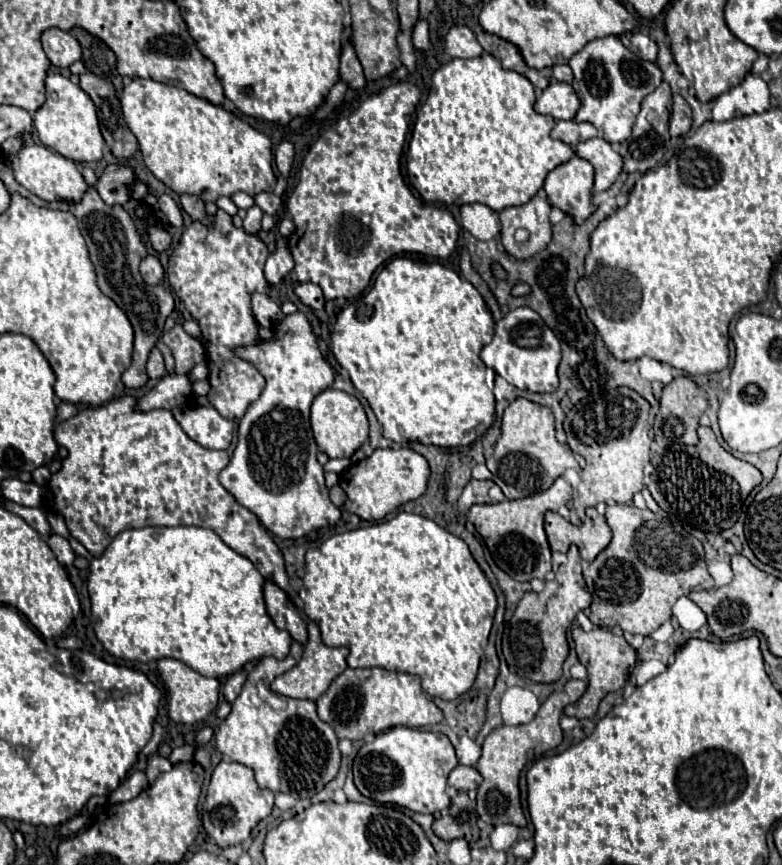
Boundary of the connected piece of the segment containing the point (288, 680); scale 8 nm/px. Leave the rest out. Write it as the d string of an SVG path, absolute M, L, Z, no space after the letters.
M308 620L308 648L304 650L302 660L288 672L280 674L274 678L274 682L270 684L270 688L280 694L280 696L288 696L288 698L308 698L308 700L318 700L330 686L330 682L340 676L348 666L346 666L346 658L348 658L348 650L342 648L328 648L322 638L320 638L320 628Z

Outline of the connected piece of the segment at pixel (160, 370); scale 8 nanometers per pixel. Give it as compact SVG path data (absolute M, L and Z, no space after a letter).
M154 348L154 350L150 352L150 358L148 358L148 364L146 364L146 370L148 370L148 376L154 378L154 380L158 380L158 378L162 378L162 376L166 374L164 358L162 358L162 354L160 354L158 348Z

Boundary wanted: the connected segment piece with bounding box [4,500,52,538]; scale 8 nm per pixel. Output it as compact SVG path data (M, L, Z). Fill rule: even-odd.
M4 500L4 508L18 514L20 518L24 518L36 532L40 532L44 538L48 538L52 534L50 530L50 524L46 520L46 514L42 508L26 508L26 506L20 506L20 504L14 504L10 500Z

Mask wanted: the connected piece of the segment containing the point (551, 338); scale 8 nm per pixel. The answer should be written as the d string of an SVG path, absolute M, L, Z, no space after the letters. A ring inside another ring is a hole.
M528 306L508 312L498 324L494 340L482 348L480 358L488 368L506 378L512 386L530 392L554 392L558 388L560 342L546 322Z

